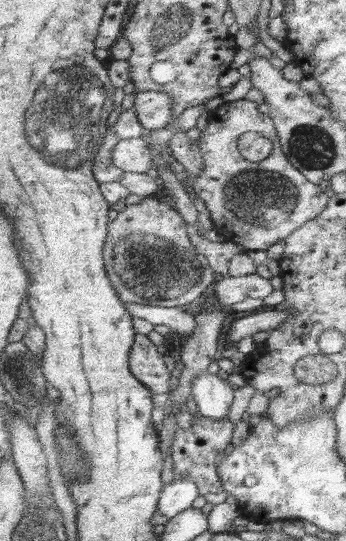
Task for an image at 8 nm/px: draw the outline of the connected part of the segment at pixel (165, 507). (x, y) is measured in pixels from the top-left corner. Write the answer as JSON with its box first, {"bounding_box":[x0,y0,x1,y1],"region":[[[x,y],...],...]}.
{"bounding_box":[160,478,200,520],"region":[[[191,478],[173,480],[165,486],[160,497],[160,513],[170,520],[184,510],[196,506],[194,502],[198,496],[200,496],[199,485]]]}

